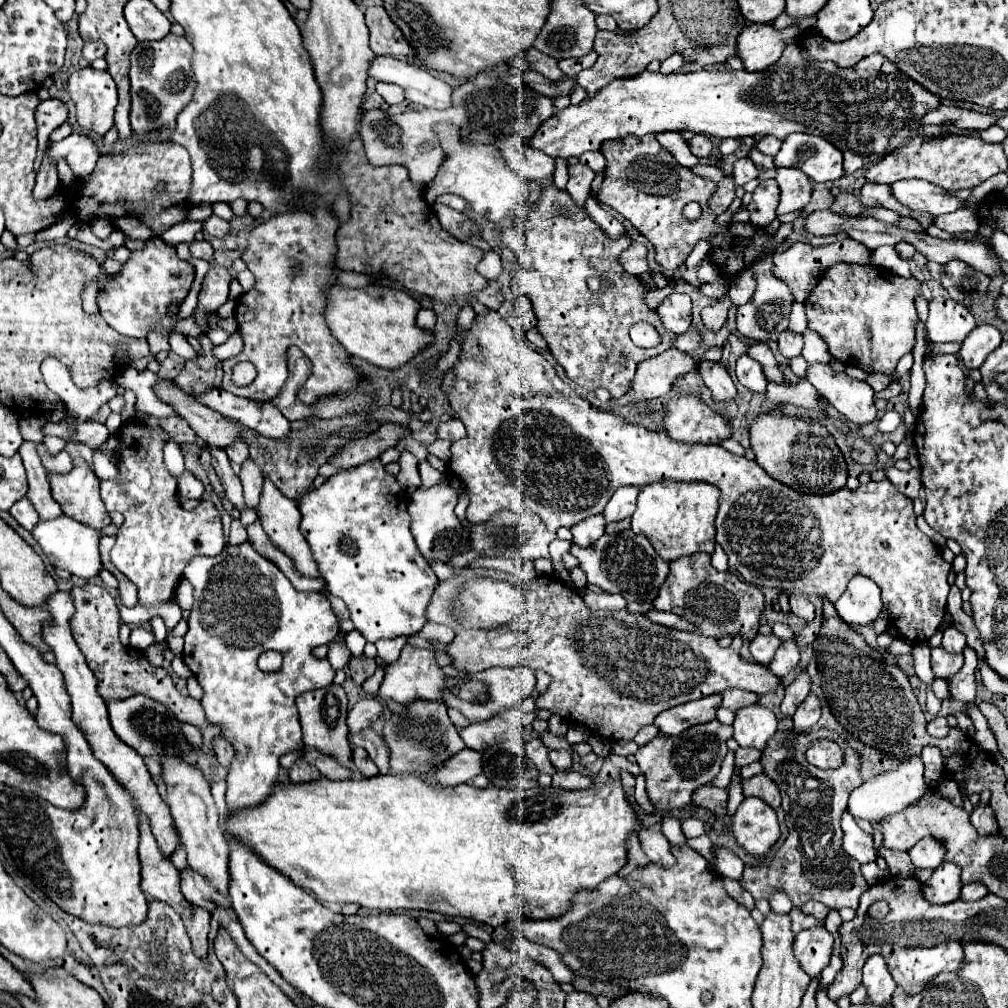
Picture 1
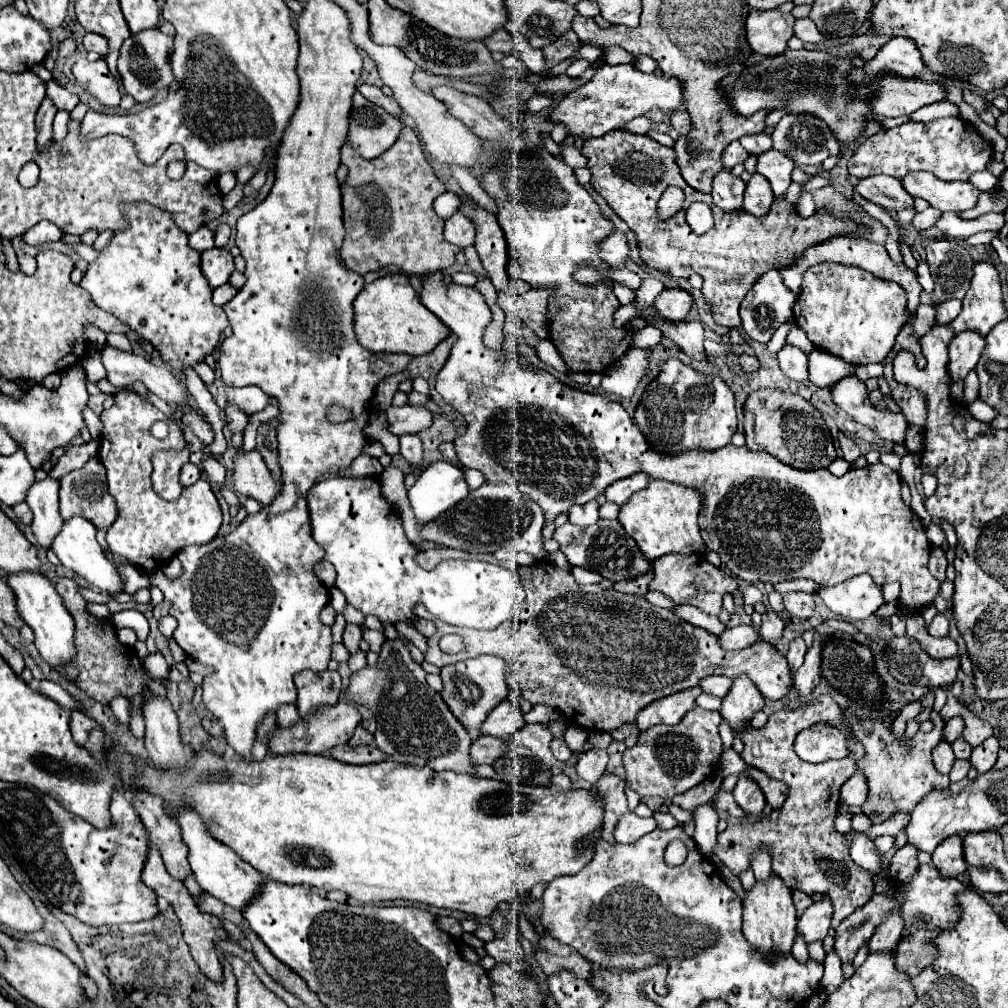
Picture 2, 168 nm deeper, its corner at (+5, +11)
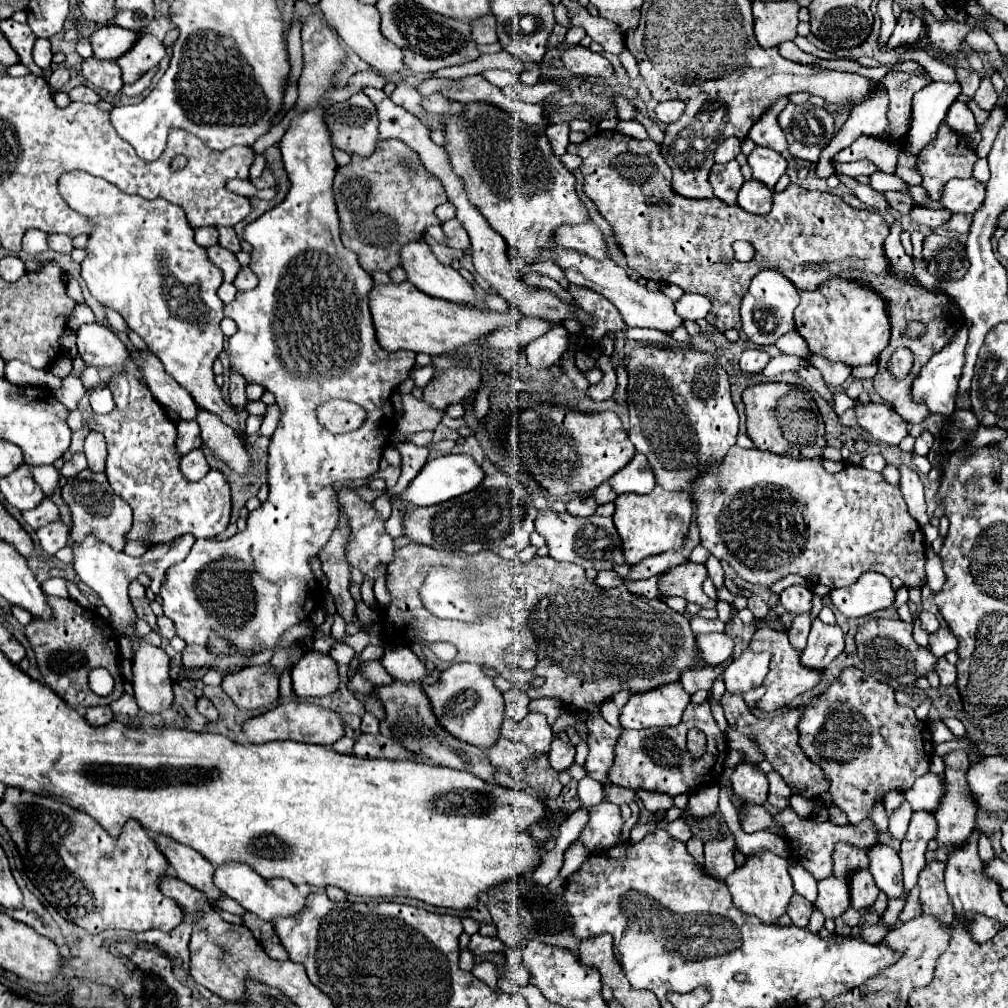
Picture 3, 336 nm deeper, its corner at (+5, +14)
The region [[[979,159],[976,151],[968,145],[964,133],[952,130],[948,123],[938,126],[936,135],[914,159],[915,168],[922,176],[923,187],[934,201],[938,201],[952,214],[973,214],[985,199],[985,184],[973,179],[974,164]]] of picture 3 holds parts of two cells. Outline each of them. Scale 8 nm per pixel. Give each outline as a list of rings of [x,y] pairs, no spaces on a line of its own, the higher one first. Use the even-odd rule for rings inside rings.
[[[943,122],[938,126],[936,135],[914,159],[915,168],[922,176],[923,187],[934,201],[940,201],[941,190],[946,182],[952,178],[973,177],[974,164],[979,159],[976,151],[968,145],[968,137],[964,133],[952,130],[948,123]]]
[[[973,177],[952,178],[941,190],[940,201],[952,214],[973,214],[985,199],[985,184]]]

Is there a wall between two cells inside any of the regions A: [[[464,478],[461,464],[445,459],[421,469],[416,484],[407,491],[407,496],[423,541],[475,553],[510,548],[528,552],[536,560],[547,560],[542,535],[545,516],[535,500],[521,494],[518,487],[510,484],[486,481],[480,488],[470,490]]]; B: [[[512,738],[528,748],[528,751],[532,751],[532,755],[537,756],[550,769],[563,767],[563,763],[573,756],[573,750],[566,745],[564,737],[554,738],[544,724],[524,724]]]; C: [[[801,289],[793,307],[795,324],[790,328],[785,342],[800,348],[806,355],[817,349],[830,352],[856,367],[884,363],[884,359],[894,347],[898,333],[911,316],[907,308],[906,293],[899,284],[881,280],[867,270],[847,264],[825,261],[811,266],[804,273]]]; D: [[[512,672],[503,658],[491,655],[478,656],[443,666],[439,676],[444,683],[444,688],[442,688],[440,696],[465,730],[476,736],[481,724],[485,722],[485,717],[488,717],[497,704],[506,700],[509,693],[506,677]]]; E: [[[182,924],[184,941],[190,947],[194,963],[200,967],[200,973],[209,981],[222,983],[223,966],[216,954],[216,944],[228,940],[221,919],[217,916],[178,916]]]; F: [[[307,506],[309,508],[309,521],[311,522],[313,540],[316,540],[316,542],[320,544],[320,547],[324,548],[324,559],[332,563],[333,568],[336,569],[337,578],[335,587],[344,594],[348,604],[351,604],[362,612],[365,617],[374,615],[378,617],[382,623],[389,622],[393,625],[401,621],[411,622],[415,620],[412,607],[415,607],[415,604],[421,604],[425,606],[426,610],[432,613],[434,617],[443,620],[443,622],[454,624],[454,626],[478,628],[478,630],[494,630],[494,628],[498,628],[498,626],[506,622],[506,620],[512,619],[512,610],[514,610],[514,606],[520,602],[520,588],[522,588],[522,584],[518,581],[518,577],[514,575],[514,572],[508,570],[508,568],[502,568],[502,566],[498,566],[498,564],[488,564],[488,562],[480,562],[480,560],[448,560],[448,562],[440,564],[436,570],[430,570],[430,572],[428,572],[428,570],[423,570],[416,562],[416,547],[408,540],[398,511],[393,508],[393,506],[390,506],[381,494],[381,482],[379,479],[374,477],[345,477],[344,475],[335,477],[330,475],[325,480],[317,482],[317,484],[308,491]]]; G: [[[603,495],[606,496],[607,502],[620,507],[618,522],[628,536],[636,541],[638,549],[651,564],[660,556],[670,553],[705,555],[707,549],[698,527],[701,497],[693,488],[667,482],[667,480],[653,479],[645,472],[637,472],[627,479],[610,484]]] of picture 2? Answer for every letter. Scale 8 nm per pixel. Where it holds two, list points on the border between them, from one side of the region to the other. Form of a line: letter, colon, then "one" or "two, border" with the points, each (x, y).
A: two, border (470, 490), (458, 503), (454, 503), (433, 520), (418, 525)
B: two, border (554, 738), (549, 743), (549, 747), (551, 753), (562, 763)
C: two, border (795, 325), (803, 331), (815, 348)
D: one
E: one
F: one
G: two, border (652, 478), (645, 487), (636, 491), (620, 507)

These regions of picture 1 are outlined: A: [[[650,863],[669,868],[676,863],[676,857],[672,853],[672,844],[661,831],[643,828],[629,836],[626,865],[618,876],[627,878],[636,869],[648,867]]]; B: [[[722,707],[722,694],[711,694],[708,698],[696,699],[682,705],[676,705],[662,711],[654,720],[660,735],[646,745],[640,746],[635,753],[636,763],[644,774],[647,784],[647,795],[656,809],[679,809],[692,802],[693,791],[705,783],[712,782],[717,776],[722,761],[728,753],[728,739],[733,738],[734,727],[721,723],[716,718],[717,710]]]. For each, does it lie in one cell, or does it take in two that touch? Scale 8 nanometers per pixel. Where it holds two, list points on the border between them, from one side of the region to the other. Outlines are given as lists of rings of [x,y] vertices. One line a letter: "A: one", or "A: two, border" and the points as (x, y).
A: two, border (638, 833), (639, 846), (652, 862)
B: two, border (716, 718), (689, 726), (676, 735), (660, 734)

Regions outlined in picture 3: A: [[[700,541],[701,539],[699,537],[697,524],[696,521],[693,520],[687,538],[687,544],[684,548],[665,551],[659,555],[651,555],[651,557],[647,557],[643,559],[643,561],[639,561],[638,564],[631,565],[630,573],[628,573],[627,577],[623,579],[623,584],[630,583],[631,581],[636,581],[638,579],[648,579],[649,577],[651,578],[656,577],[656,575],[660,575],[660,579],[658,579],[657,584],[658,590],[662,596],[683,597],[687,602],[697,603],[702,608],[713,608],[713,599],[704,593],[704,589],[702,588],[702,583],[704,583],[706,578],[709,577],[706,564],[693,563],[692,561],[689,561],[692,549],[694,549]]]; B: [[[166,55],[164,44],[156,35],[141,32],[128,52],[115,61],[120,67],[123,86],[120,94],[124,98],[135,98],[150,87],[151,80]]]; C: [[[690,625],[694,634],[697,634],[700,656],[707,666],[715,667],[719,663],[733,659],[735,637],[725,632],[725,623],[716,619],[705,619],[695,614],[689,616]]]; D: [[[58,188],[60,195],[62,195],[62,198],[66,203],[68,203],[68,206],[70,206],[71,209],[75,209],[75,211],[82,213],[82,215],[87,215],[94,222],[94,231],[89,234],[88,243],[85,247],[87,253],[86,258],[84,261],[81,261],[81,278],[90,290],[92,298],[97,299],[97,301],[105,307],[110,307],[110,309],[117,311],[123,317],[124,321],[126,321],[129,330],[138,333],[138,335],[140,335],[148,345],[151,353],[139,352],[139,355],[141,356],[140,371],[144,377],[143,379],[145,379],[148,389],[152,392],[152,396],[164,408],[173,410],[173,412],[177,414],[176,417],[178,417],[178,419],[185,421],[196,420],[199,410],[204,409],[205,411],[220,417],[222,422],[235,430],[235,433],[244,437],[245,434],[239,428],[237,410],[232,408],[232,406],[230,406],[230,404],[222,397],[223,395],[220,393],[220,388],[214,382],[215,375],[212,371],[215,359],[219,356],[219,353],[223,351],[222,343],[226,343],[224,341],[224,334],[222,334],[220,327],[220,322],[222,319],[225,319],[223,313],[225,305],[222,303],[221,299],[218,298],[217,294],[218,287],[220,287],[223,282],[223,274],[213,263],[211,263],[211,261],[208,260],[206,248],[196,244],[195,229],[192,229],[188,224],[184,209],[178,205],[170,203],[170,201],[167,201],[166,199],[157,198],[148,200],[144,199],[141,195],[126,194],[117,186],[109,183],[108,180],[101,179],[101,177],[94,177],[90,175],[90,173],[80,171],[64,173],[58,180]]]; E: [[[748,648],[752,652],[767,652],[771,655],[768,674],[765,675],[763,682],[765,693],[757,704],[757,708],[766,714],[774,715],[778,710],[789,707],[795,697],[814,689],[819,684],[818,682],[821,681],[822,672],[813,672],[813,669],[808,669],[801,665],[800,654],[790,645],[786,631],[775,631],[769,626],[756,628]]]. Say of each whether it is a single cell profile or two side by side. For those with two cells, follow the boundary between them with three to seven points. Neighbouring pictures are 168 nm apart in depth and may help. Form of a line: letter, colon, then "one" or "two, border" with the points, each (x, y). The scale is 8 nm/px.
A: two, border (688, 561), (672, 565), (659, 574)
B: two, border (158, 65), (148, 70), (134, 82), (125, 82), (123, 84)
C: two, border (724, 632), (717, 631), (697, 634)
D: two, border (151, 351), (161, 362), (163, 369), (187, 391), (200, 408)
E: one

